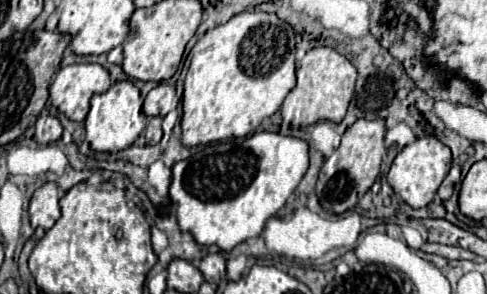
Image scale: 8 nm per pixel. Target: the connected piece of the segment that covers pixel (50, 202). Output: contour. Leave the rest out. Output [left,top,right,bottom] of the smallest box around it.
[30,182,60,230]

